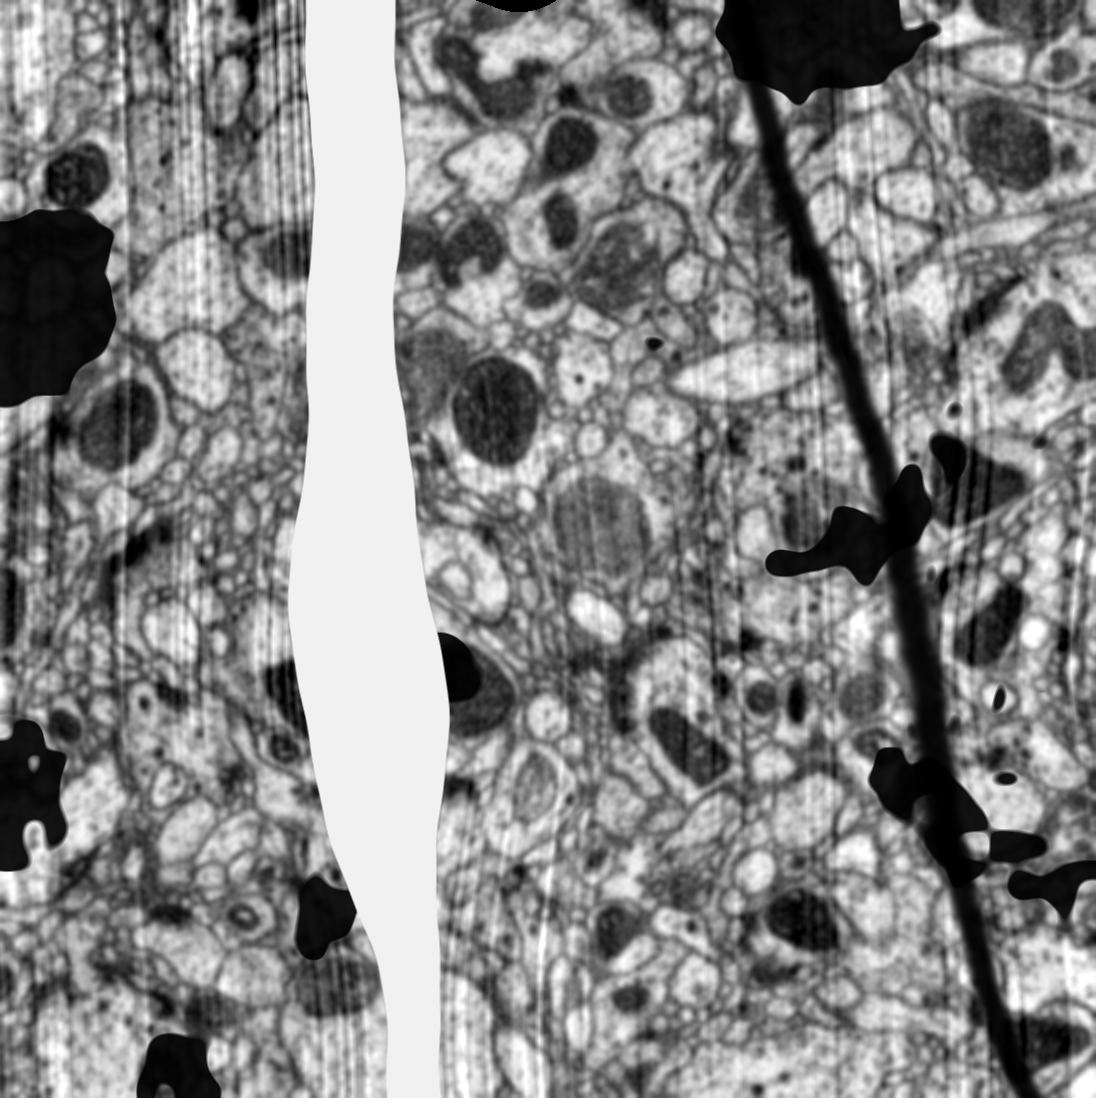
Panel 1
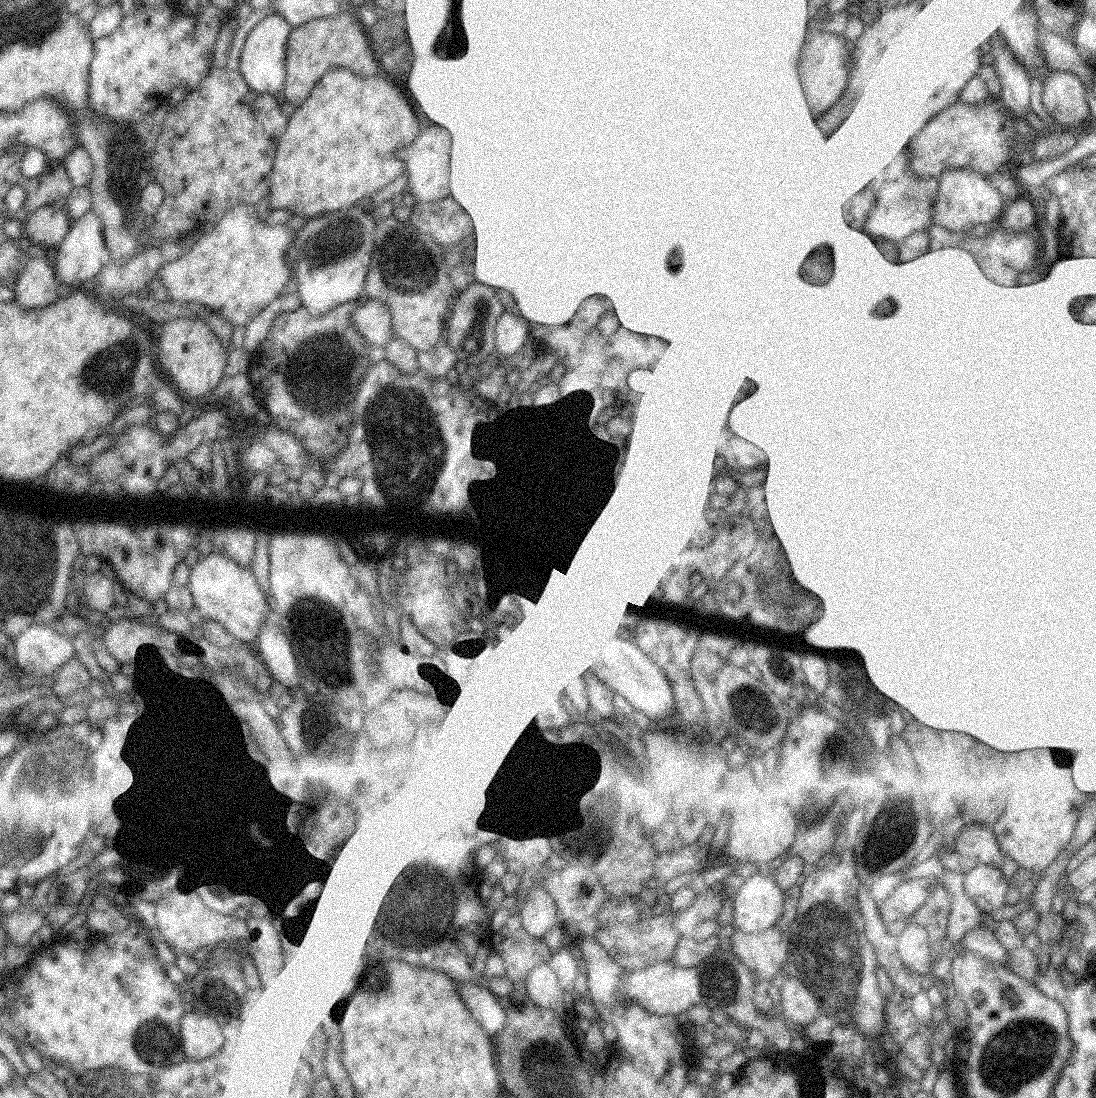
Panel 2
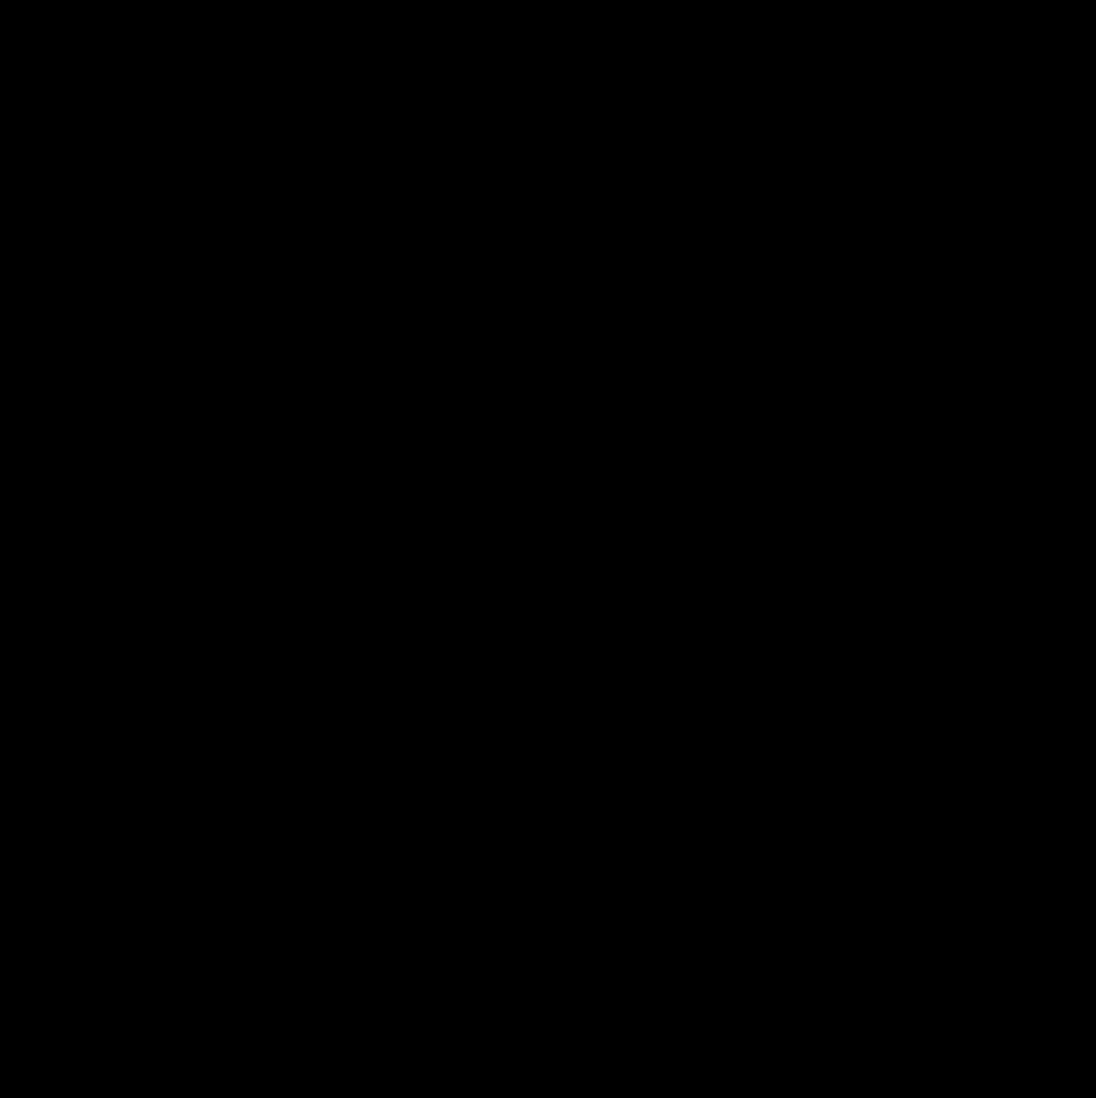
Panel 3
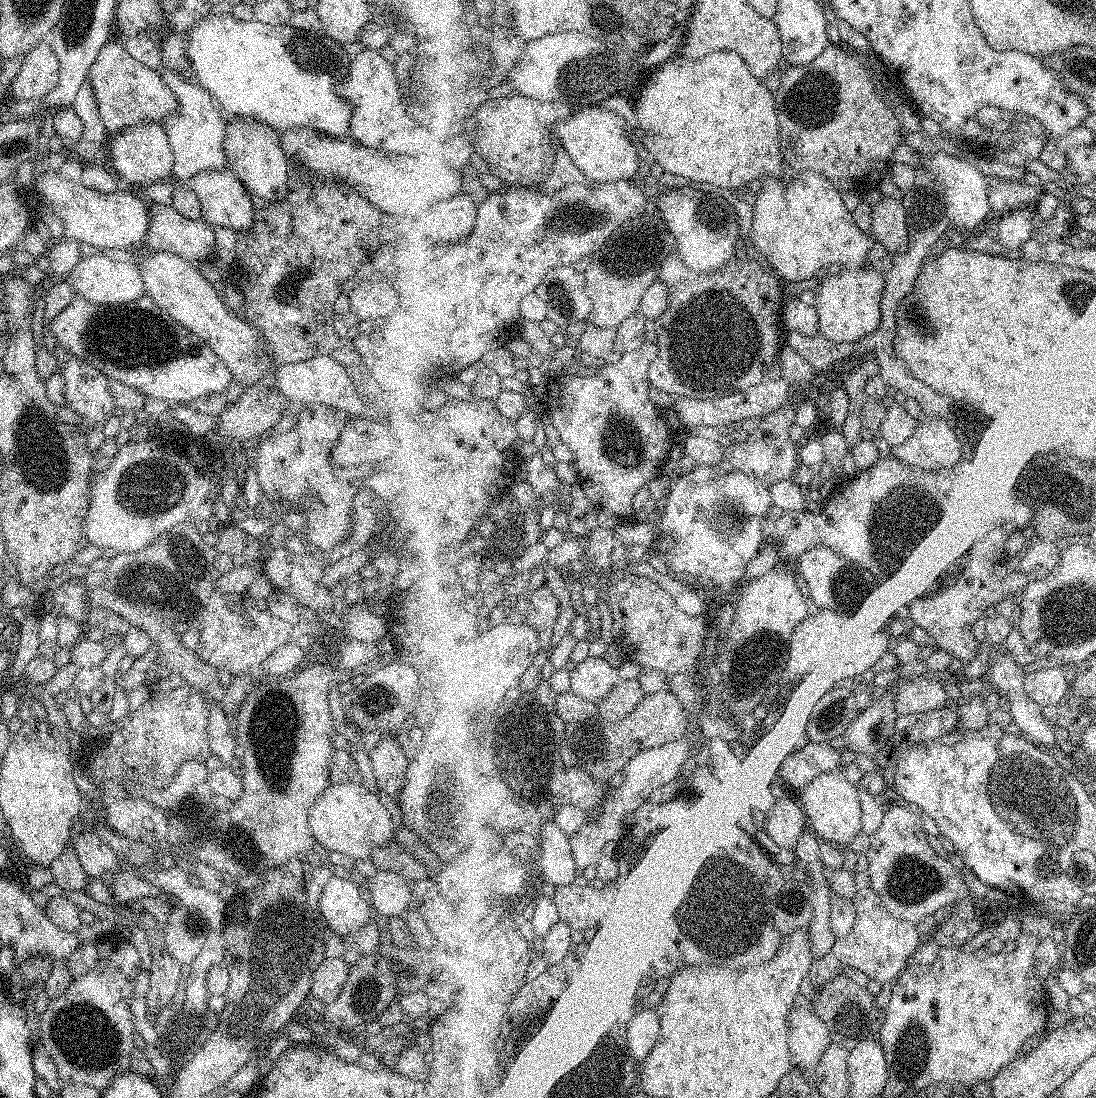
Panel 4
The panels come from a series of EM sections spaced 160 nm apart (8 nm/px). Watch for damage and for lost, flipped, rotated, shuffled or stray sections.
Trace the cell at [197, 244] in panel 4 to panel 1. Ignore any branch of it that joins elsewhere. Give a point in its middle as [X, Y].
[848, 282]

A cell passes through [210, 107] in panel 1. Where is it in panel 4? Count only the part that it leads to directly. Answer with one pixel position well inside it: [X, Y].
[801, 23]

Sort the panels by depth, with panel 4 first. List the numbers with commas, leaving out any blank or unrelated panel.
4, 2, 1

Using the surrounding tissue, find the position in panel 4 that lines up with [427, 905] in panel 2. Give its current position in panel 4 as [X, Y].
[705, 907]

